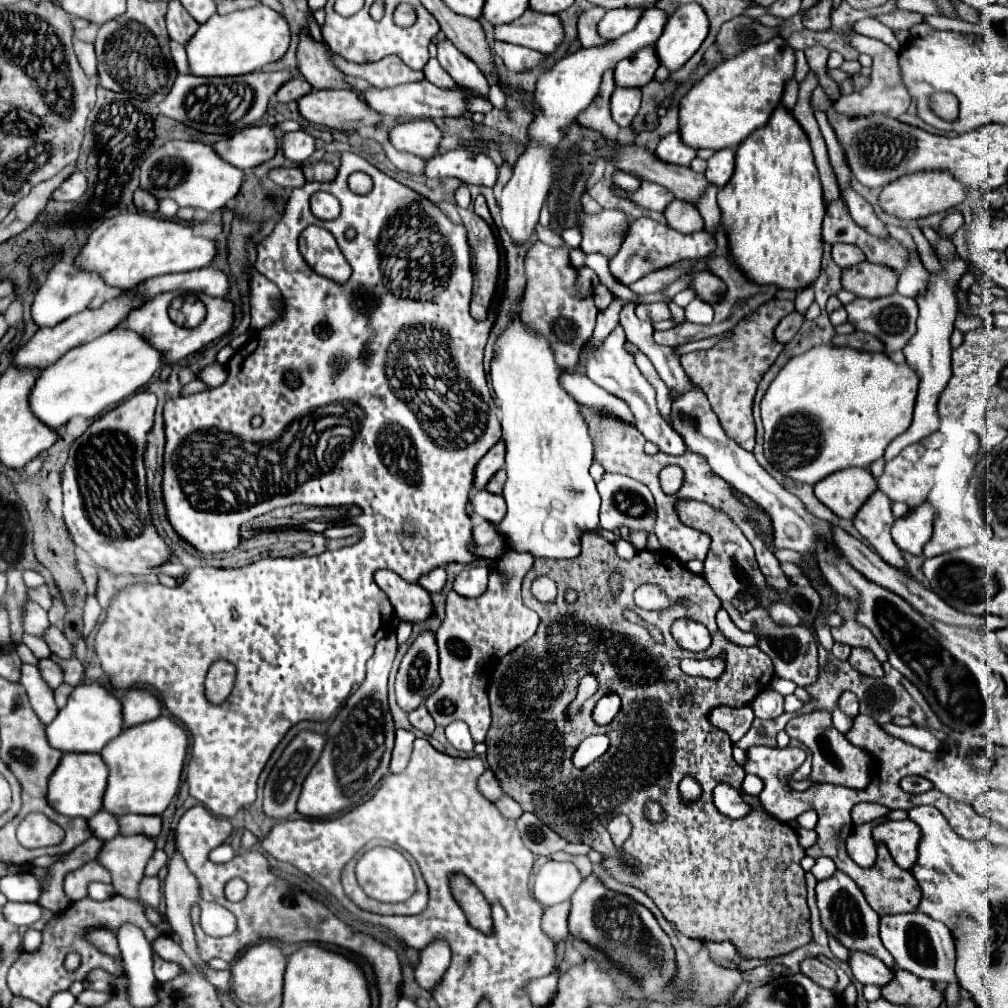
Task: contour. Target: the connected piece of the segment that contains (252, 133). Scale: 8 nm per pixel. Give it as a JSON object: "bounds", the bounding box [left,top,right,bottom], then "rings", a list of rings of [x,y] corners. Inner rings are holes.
{"bounds":[213,125,279,169],"rings":[[[253,125],[235,133],[229,139],[221,139],[213,149],[233,167],[253,169],[275,157],[279,145],[271,125]]]}

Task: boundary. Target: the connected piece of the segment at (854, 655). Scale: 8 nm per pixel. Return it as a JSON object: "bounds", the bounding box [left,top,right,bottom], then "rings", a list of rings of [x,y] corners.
{"bounds":[847,647,883,678],"rings":[[[863,647],[852,648],[851,655],[849,655],[847,661],[851,663],[853,669],[861,671],[864,675],[875,678],[883,676],[881,663],[875,659],[875,655],[869,649],[863,649]]]}

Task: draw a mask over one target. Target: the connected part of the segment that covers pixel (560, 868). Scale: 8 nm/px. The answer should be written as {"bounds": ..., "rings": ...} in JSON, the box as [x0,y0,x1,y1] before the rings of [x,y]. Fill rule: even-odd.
{"bounds":[533,859,583,907],"rings":[[[551,859],[535,875],[533,897],[543,907],[551,907],[567,901],[581,881],[583,879],[573,863],[559,863]]]}

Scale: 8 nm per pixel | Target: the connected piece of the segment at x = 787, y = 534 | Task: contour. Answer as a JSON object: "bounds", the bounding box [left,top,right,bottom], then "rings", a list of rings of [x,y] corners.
{"bounds":[671,389,831,553],"rings":[[[695,389],[695,391],[679,397],[679,399],[673,399],[673,403],[671,403],[671,427],[681,435],[683,443],[689,451],[703,455],[709,461],[711,469],[719,477],[723,477],[727,483],[731,483],[743,495],[751,497],[755,503],[761,503],[761,507],[773,519],[773,527],[775,527],[775,537],[773,539],[775,539],[777,549],[793,549],[797,553],[809,553],[809,551],[815,553],[815,541],[819,537],[831,541],[829,523],[811,515],[795,495],[785,491],[755,461],[755,457],[749,451],[741,449],[733,439],[727,437],[727,433],[719,425],[717,415],[713,413],[709,401],[705,397],[699,397],[699,389]]]}

